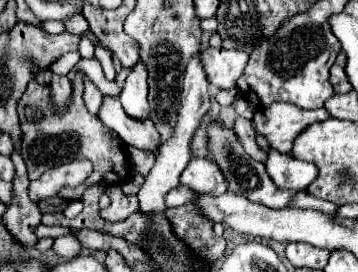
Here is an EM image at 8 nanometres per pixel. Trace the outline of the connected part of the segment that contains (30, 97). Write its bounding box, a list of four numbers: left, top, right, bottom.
[19,76,129,184]

